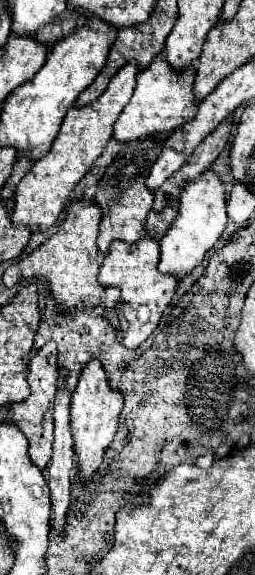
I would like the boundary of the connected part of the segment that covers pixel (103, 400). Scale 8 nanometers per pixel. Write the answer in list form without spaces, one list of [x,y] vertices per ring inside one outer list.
[[[90,360],[90,364],[82,370],[76,392],[72,396],[70,408],[70,432],[78,462],[78,478],[82,484],[90,482],[92,474],[98,472],[106,448],[112,444],[118,430],[118,416],[122,410],[122,394],[108,386],[108,378],[98,360]]]

